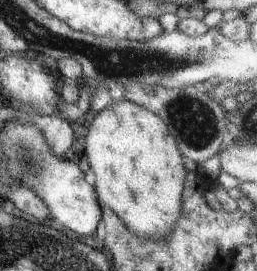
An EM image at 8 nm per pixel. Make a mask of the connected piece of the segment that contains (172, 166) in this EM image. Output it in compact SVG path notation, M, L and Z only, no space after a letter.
M117 101L95 114L85 137L85 155L95 174L93 187L101 206L109 207L121 223L139 237L163 239L181 217L188 171L167 125L131 103Z

